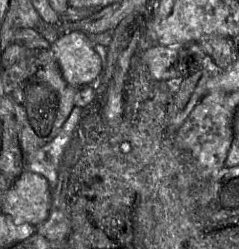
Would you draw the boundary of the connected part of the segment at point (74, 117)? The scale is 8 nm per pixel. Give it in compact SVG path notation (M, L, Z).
M75 106L53 140L24 157L24 171L43 176L49 182L51 189L57 183L62 157L73 138L82 111L82 107Z

